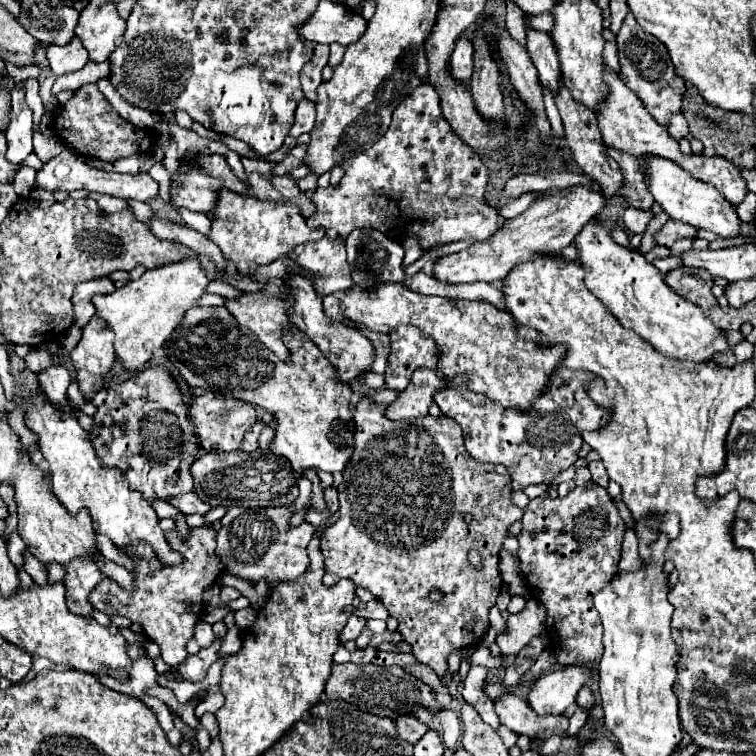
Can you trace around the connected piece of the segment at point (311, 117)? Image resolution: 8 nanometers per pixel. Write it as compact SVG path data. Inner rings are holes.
M304 98L298 104L298 108L296 108L296 122L294 122L292 130L290 130L290 136L298 138L300 134L310 132L312 126L314 126L314 122L316 122L316 106L308 98Z

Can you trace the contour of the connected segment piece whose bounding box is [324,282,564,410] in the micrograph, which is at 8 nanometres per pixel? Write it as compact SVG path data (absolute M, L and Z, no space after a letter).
M396 282L380 284L376 290L360 290L360 286L354 286L344 292L328 294L324 296L324 312L328 318L348 324L356 322L358 326L366 326L374 332L390 334L400 324L410 324L420 328L420 332L428 338L434 338L438 348L438 364L436 372L440 372L444 378L456 378L460 374L468 376L468 388L472 392L480 392L492 402L500 402L504 408L520 408L530 410L534 400L544 394L548 388L552 372L562 364L564 360L564 346L546 346L540 342L542 334L538 330L532 330L528 326L516 326L512 322L512 314L494 308L488 302L482 300L454 300L454 298L440 298L440 296L426 296L420 292L410 290L408 286Z

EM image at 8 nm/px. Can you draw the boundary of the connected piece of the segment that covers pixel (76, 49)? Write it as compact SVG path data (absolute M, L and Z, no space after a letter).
M72 38L72 42L68 42L64 46L50 44L46 48L46 56L48 56L50 68L56 76L76 72L76 70L84 68L84 64L88 62L88 52L84 50L84 46L80 46L78 38Z

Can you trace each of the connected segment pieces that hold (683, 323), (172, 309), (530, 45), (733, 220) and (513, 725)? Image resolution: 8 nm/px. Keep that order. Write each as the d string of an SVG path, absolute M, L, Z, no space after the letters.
M596 220L588 222L574 240L578 260L586 270L586 286L604 306L644 340L648 340L660 354L678 360L706 362L718 352L726 352L730 346L700 308L684 298L678 298L674 290L664 282L664 276L634 248L624 248L612 240L610 232Z
M186 258L180 262L164 264L160 268L150 268L138 280L126 282L112 294L92 298L96 306L96 316L104 318L116 334L114 350L116 358L124 362L124 368L142 368L152 358L152 350L162 348L164 342L168 342L176 326L180 326L180 322L184 320L186 310L198 306L198 300L206 294L208 284L210 278L200 260Z
M524 14L524 26L526 26L526 48L540 74L540 82L548 90L556 90L556 86L560 86L560 58L556 54L552 36L550 32L532 28L528 14Z
M646 154L644 156L644 176L646 176L648 192L654 196L654 200L664 208L664 212L672 220L680 220L694 228L710 230L722 238L732 238L738 234L740 220L738 220L734 206L726 202L726 198L722 198L714 186L692 178L692 174L688 174L688 170L682 170L682 166L678 166L676 162L664 160L656 154Z
M504 694L494 702L494 710L504 726L508 726L516 734L526 734L530 738L544 738L548 740L552 732L564 734L568 728L566 714L548 714L538 716L524 698L516 694Z

